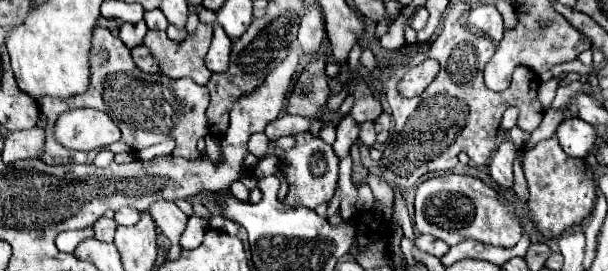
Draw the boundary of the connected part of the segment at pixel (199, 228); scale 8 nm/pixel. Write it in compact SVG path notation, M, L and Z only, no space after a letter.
M193 214L193 216L189 218L189 222L187 222L185 232L183 232L181 238L179 238L181 248L187 248L187 250L197 248L197 246L203 242L203 236L205 236L207 228L209 228L209 222L207 222L205 218Z

